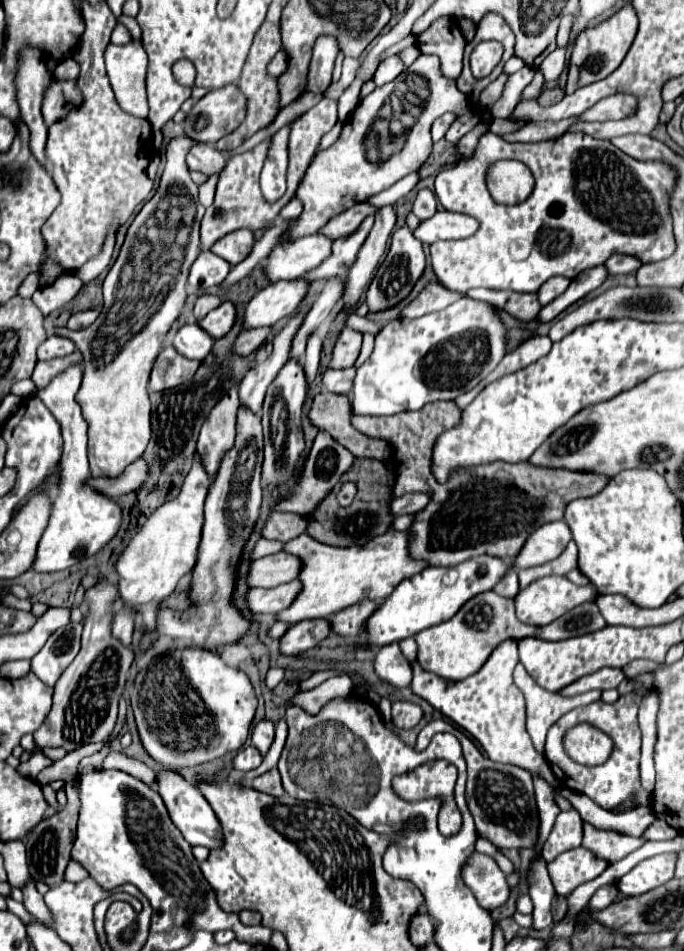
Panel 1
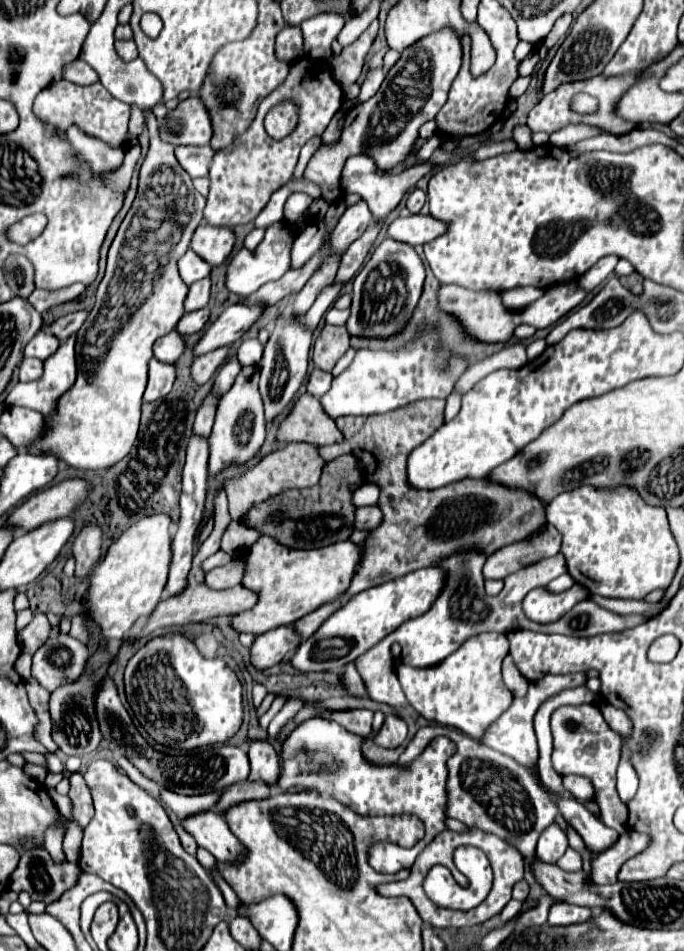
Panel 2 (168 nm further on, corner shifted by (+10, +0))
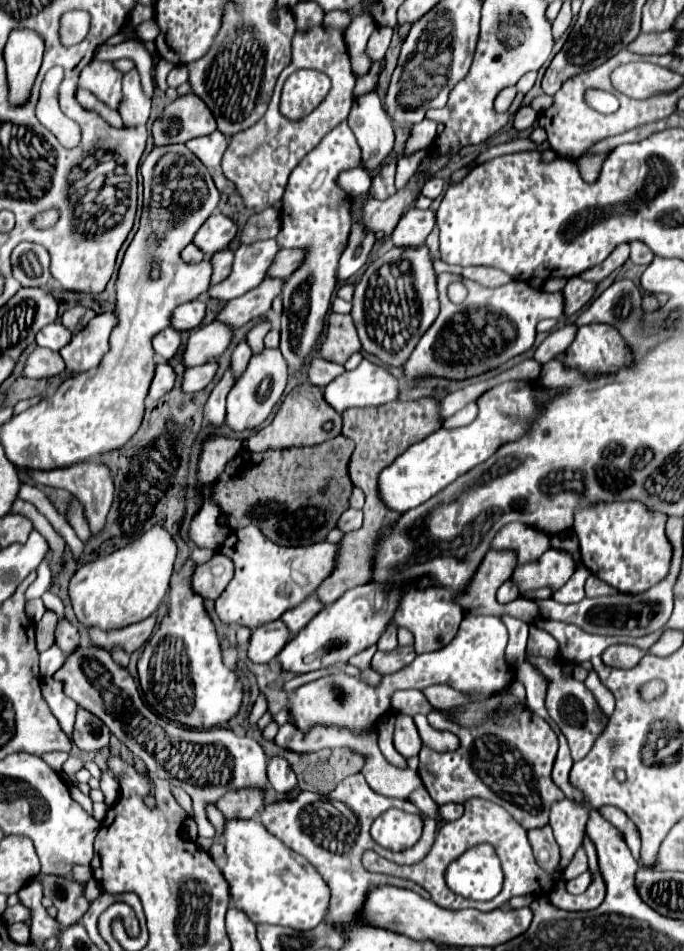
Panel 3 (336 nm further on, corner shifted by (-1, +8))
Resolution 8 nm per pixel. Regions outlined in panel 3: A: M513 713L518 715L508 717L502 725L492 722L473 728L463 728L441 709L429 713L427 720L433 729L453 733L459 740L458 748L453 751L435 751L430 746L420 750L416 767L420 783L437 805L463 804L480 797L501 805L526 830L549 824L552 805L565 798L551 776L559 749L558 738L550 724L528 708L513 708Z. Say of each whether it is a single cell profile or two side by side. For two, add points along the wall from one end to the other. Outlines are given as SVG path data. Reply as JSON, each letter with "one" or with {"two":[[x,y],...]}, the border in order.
{"A":"one"}

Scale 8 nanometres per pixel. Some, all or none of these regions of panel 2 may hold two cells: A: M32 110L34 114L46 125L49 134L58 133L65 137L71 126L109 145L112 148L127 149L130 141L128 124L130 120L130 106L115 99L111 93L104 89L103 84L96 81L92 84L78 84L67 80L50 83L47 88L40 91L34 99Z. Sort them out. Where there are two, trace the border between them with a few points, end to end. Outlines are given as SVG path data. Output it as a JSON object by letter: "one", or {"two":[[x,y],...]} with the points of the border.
{"A":"one"}

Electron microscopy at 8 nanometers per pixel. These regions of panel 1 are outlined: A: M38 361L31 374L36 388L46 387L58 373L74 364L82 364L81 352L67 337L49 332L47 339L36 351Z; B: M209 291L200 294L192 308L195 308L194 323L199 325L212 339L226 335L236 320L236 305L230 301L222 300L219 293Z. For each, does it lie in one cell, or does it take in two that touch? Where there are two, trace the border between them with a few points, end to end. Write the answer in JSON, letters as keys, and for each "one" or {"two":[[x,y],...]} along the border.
{"A":{"two":[[75,351],[65,356],[38,360]]},"B":{"two":[[222,300],[200,319],[195,320]]}}

